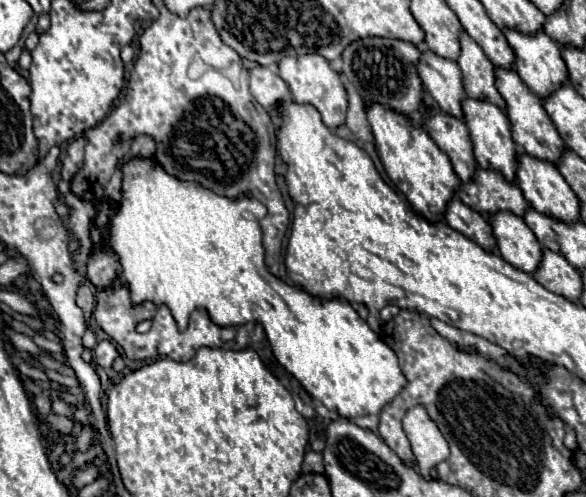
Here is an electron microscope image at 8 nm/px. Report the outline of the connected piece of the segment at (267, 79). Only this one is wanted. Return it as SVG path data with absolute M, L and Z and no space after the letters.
M256 64L250 72L250 92L252 96L262 104L262 108L270 114L276 114L276 104L278 100L290 100L290 90L286 82L270 72L266 66Z

